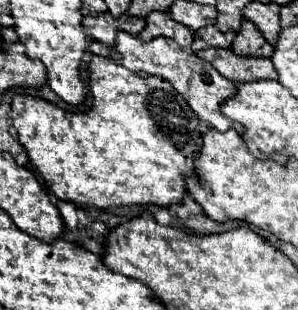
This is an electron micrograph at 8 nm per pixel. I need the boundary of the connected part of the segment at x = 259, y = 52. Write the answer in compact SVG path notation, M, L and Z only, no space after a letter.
M247 19L241 21L241 27L237 31L231 49L237 55L257 55L257 57L269 57L269 51L273 51L273 47L267 43L263 33Z

